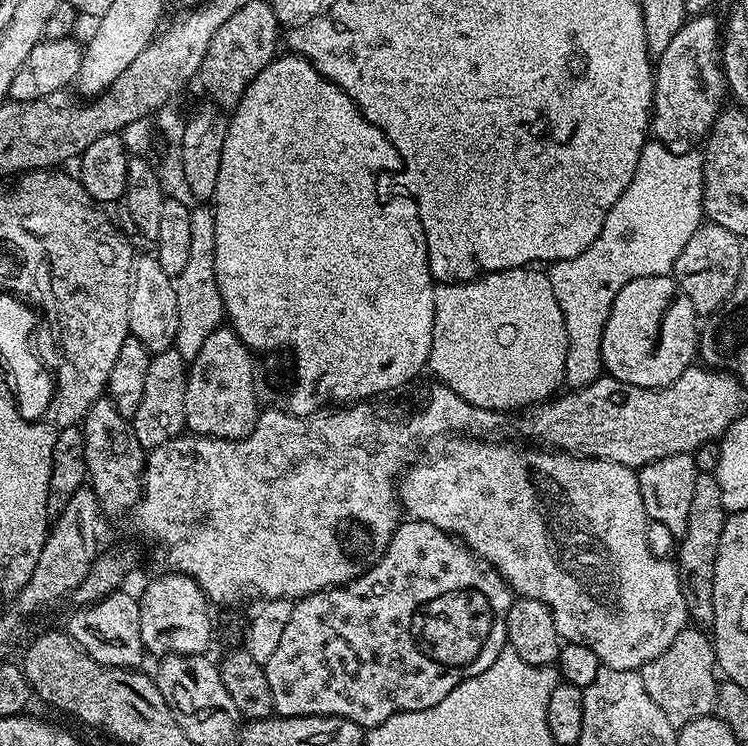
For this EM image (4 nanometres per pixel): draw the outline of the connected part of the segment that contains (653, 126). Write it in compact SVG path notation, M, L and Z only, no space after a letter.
M705 14L687 19L678 34L670 38L670 46L654 66L650 132L674 154L686 154L703 145L714 116L712 100L726 96L726 81L720 66L722 24L714 17Z

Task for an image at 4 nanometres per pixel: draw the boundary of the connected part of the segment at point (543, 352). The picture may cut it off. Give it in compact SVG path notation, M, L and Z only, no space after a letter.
M532 266L511 268L501 272L488 272L474 280L440 282L436 284L434 306L434 334L427 367L432 368L435 379L445 384L458 398L489 412L503 414L507 408L527 409L561 391L566 370L566 322L554 298L547 271L535 272Z

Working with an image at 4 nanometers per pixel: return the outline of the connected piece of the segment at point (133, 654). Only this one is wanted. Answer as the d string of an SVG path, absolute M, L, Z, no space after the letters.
M117 590L106 598L96 600L93 604L77 607L76 613L68 620L66 631L72 641L82 649L94 662L108 668L139 669L146 657L144 639L140 629L140 602L135 595Z

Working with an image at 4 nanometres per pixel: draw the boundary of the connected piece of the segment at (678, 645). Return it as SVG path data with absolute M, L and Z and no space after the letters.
M694 626L684 628L662 655L644 664L639 671L646 692L677 730L699 717L711 715L716 705L718 661L715 645L701 632L701 629Z

